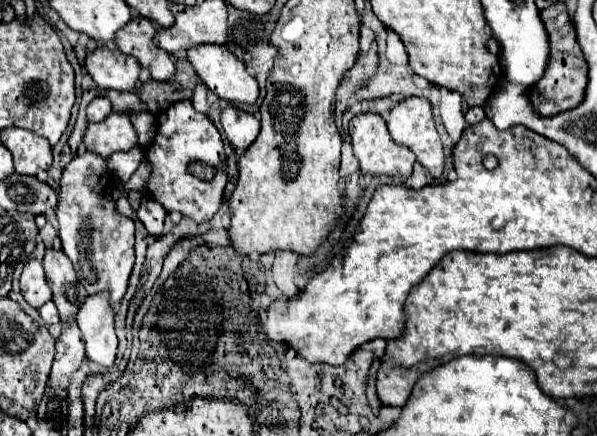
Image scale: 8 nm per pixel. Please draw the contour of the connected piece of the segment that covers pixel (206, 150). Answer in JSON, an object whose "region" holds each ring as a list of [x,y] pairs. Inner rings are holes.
{"region":[[[179,101],[167,111],[157,115],[157,133],[147,149],[147,161],[151,163],[151,177],[147,181],[147,193],[163,205],[167,213],[179,211],[183,217],[195,219],[197,223],[213,219],[223,201],[223,189],[227,185],[227,173],[223,167],[225,153],[223,141],[213,121],[195,111],[191,101]],[[203,161],[217,169],[211,181],[203,181],[189,171],[189,165]]]}

